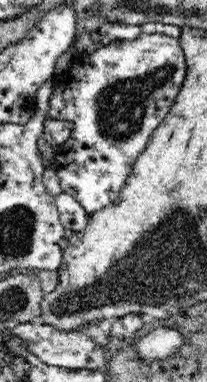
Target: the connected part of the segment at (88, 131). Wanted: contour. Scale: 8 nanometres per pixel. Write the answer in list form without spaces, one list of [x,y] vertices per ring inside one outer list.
[[[143,32],[135,39],[118,39],[96,49],[92,54],[83,53],[78,56],[72,66],[66,73],[67,79],[57,87],[50,101],[49,117],[61,121],[70,121],[73,124],[70,138],[55,148],[56,154],[52,166],[56,169],[63,193],[72,195],[84,207],[87,213],[92,214],[118,199],[118,195],[126,183],[136,159],[149,143],[153,130],[165,119],[171,106],[176,102],[175,98],[178,97],[181,87],[183,87],[183,83],[187,79],[188,66],[185,52],[182,50],[182,46],[177,38],[161,33],[147,34]]]

